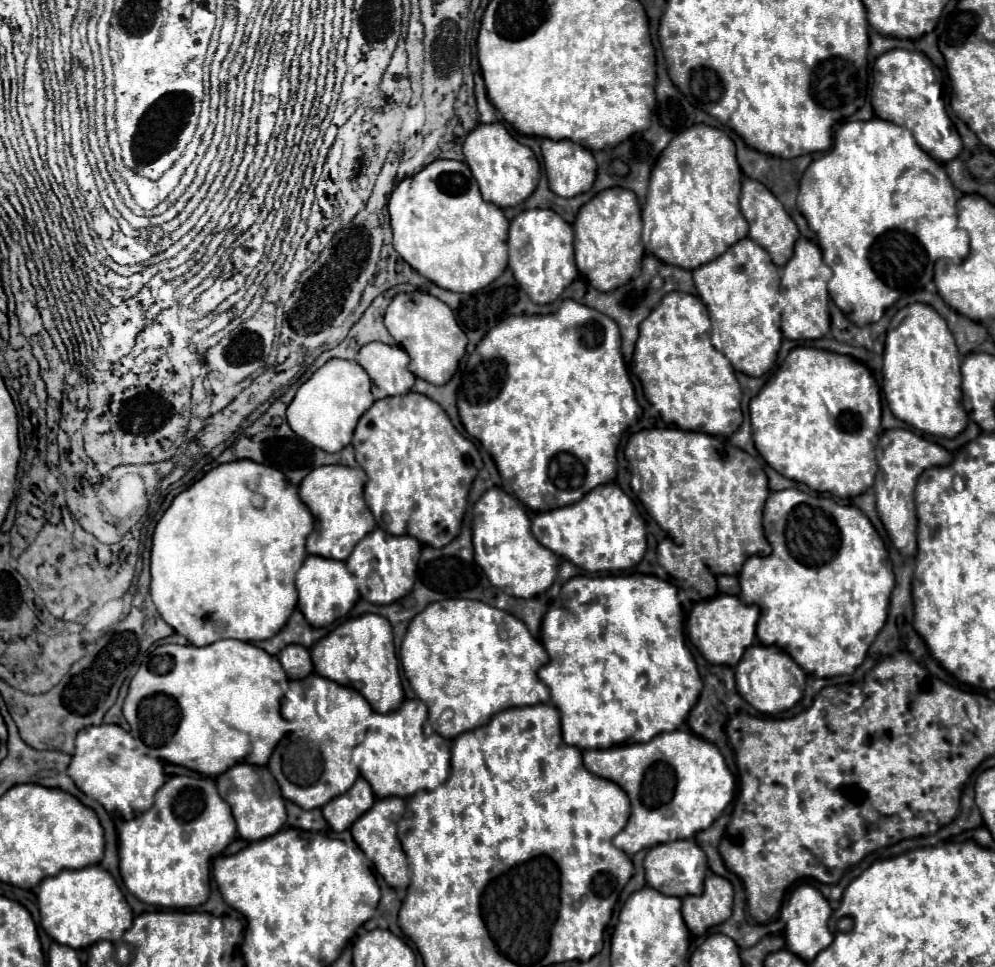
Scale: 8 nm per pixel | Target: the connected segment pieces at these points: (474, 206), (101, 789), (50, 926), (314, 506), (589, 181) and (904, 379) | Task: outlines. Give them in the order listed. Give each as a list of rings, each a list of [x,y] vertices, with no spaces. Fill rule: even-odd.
[[[433,160],[421,172],[403,178],[389,198],[393,246],[419,274],[451,292],[475,292],[497,280],[507,268],[509,220],[503,210],[481,198],[477,180],[465,162]]]
[[[99,724],[83,728],[75,738],[75,754],[67,768],[79,790],[103,804],[107,812],[119,812],[123,818],[135,818],[153,806],[157,788],[165,782],[161,760],[148,755],[149,748],[137,736],[117,724]]]
[[[87,866],[81,870],[63,870],[57,876],[49,876],[39,886],[39,912],[41,912],[41,926],[43,930],[59,944],[69,944],[71,948],[89,948],[101,940],[119,940],[125,930],[133,924],[133,912],[129,904],[113,880],[113,876],[101,866]]]
[[[321,466],[305,476],[299,484],[299,496],[315,516],[315,528],[307,536],[309,554],[345,560],[349,552],[353,552],[355,544],[375,528],[375,518],[363,500],[365,482],[367,474],[359,466]]]
[[[549,140],[541,142],[545,172],[549,188],[563,198],[587,192],[595,180],[595,158],[593,154],[571,142],[571,140]]]
[[[909,304],[901,308],[889,328],[887,328],[887,340],[885,340],[885,356],[883,356],[883,394],[887,398],[887,404],[891,412],[903,420],[905,424],[933,436],[943,438],[955,438],[959,432],[967,426],[967,412],[961,404],[961,372],[959,372],[959,352],[953,340],[953,334],[947,328],[947,322],[929,306],[929,304]]]

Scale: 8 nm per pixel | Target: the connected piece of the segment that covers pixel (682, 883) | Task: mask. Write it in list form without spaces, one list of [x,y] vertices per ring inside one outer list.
[[[675,840],[669,844],[657,844],[649,848],[645,856],[645,878],[651,888],[665,892],[667,896],[687,896],[687,894],[701,894],[703,878],[707,874],[707,856],[695,844],[695,840]]]

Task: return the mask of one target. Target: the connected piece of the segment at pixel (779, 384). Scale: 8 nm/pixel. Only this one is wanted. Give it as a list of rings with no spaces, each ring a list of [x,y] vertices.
[[[811,346],[793,348],[777,374],[749,402],[749,412],[755,448],[785,478],[839,498],[855,498],[873,486],[877,474],[875,446],[881,430],[881,394],[867,366],[855,358]]]

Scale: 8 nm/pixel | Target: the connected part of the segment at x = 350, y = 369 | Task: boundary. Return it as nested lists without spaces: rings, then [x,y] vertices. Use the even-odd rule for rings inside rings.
[[[327,360],[305,384],[299,386],[285,416],[289,428],[293,428],[299,438],[325,452],[339,452],[351,442],[357,420],[373,402],[371,380],[361,364],[351,360]]]

